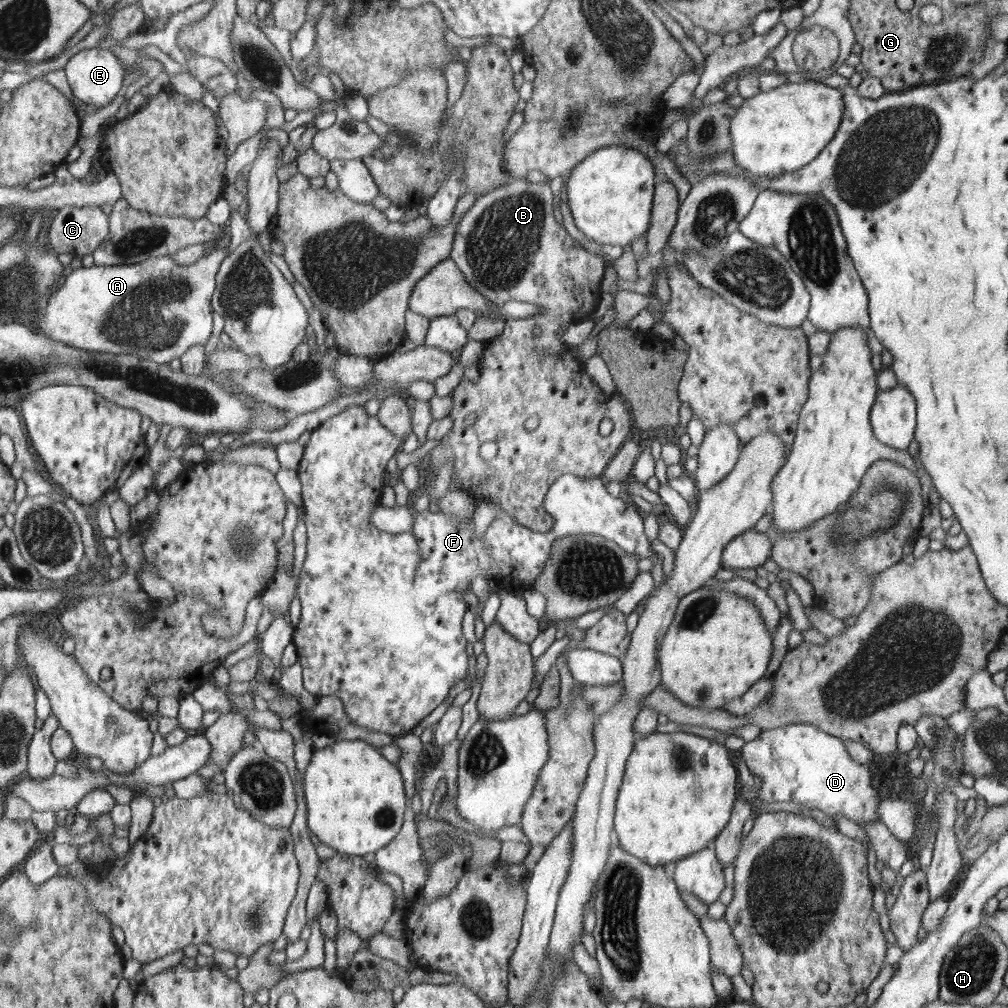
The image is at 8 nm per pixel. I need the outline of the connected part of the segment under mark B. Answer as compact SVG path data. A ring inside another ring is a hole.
M526 178L514 179L480 195L475 206L460 219L450 259L466 280L498 307L514 300L539 305L546 311L544 315L532 316L530 319L511 319L500 336L486 340L486 350L478 360L481 375L478 376L478 382L469 382L464 378L451 393L454 399L450 414L452 430L427 455L432 462L429 466L434 475L448 459L454 459L451 481L458 485L456 490L468 492L476 504L482 501L499 504L502 511L516 523L544 533L550 529L552 522L544 511L542 500L554 480L568 473L585 479L602 477L609 465L608 460L612 460L616 450L622 446L632 424L630 414L616 392L615 428L608 436L598 434L598 424L606 416L602 404L610 400L610 395L606 396L594 388L594 382L586 376L580 364L574 362L570 346L562 342L562 334L571 324L587 320L588 314L594 312L600 300L596 296L604 264L599 253L586 250L556 222L553 198L550 184L532 183ZM536 328L541 328L538 336ZM484 442L496 442L498 446L496 456L490 460L480 456Z

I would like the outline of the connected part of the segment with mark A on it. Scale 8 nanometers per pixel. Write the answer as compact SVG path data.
M212 249L190 265L180 265L174 256L162 255L132 266L94 265L78 268L66 276L66 282L56 289L48 307L36 316L36 330L52 340L60 340L72 348L88 352L136 355L158 364L180 359L192 346L205 345L212 336L210 296L214 296L219 268L225 260L212 258L212 255L216 252L222 254L222 251Z

